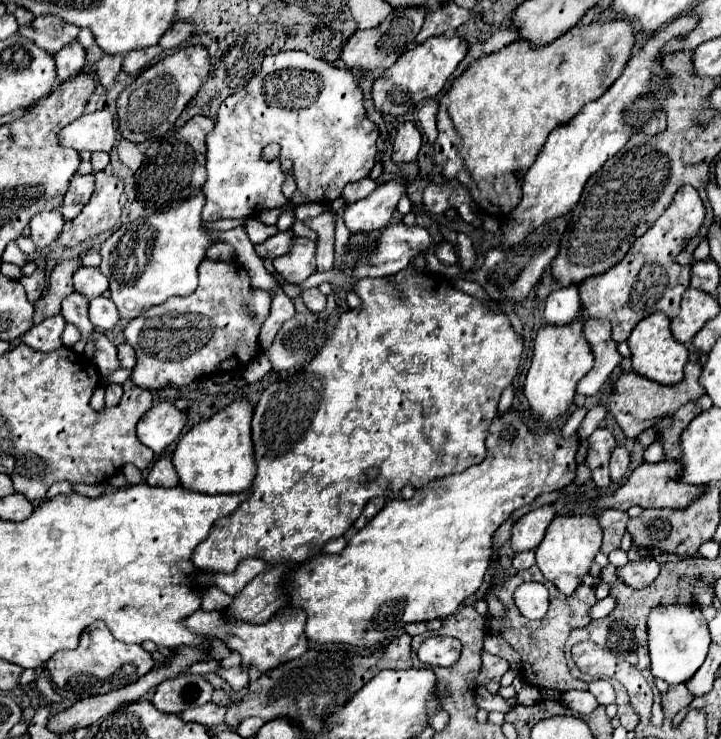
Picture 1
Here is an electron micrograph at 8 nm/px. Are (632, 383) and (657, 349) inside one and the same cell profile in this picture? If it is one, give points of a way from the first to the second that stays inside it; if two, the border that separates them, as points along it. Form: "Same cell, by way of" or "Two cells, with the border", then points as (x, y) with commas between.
Two cells, with the border (632, 370), (646, 377), (649, 381), (673, 386), (683, 380), (684, 368), (688, 361)

